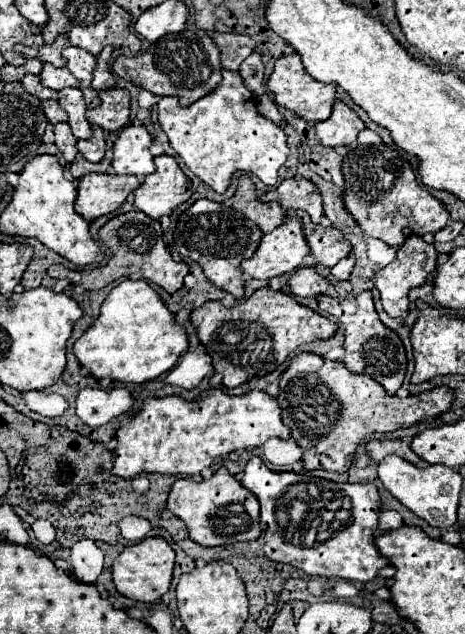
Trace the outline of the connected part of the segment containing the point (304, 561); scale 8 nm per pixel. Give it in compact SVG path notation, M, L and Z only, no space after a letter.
M253 455L241 479L261 503L261 525L265 537L265 557L289 563L313 577L341 577L353 581L373 581L389 561L379 555L375 535L379 531L381 501L373 483L333 483L297 473L273 473Z

